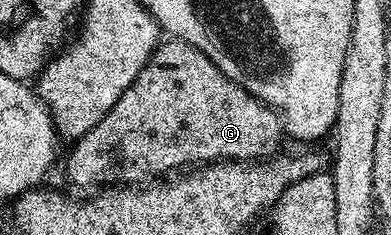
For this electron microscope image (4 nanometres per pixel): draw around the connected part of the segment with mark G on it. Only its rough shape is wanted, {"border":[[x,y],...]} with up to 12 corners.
{"border":[[166,40],[73,143],[72,185],[279,153],[278,111]]}

